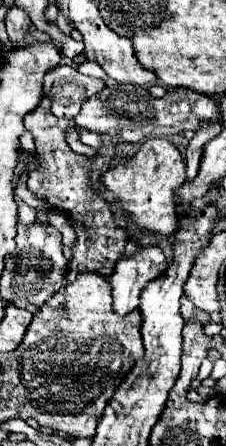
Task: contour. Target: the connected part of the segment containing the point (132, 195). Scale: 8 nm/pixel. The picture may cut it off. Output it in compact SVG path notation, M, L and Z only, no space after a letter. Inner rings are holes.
M147 139L129 163L119 163L103 173L101 185L115 195L115 201L123 205L123 215L127 215L137 229L153 235L171 235L179 225L173 191L181 187L185 179L185 163L177 147L167 139Z

